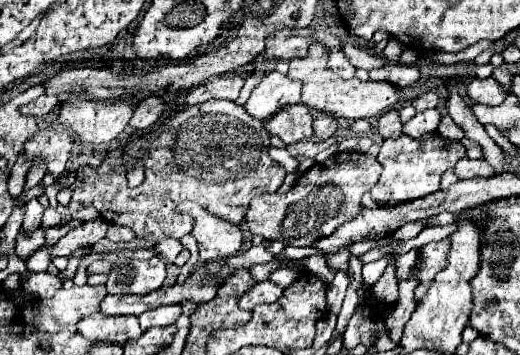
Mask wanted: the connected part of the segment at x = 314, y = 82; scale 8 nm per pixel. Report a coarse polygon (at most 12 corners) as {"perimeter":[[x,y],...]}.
{"perimeter":[[323,45],[289,61],[301,103],[343,119],[371,119],[401,87],[341,79]]}

